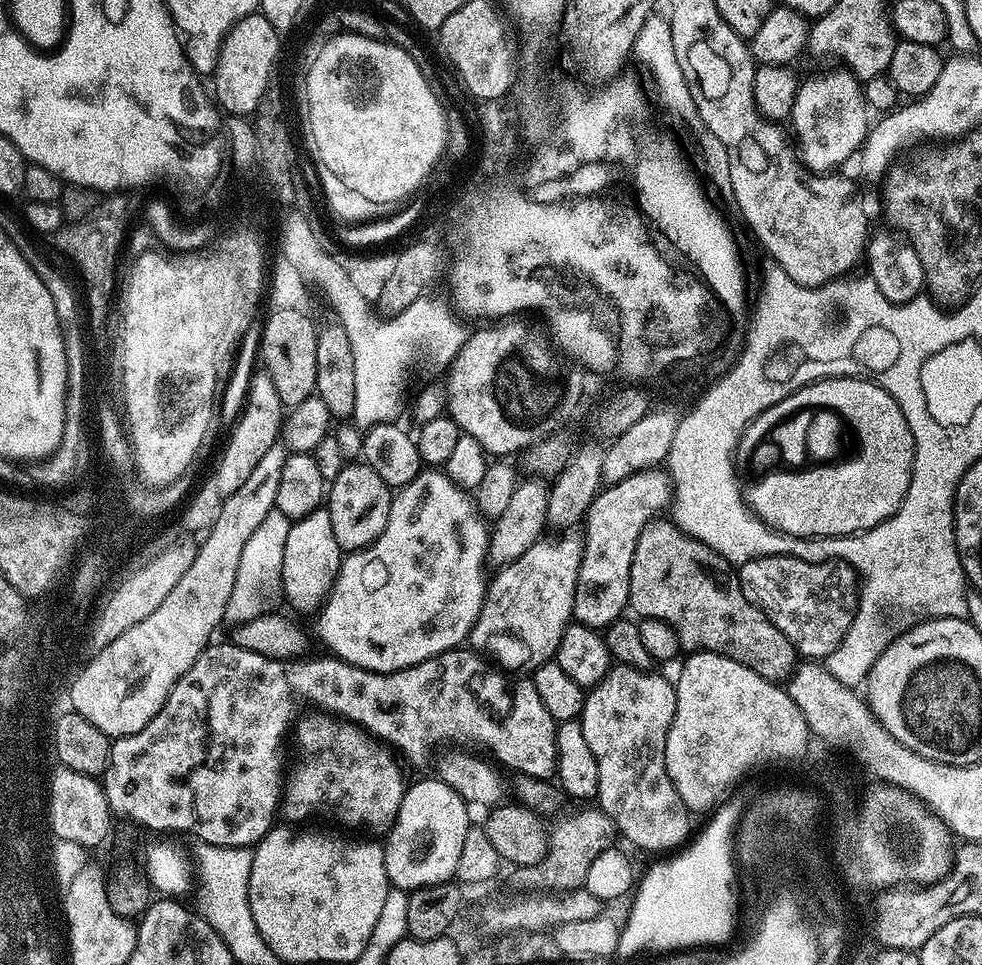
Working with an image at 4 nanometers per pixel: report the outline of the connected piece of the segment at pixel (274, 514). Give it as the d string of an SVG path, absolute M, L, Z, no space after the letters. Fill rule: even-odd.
M276 507L262 518L258 530L250 534L246 546L242 546L242 559L238 562L238 575L234 577L234 594L230 594L230 602L226 606L226 617L232 624L241 624L250 618L263 615L264 592L268 592L280 578L282 570L282 554L286 554L286 534L290 534L293 521L289 520L282 510Z

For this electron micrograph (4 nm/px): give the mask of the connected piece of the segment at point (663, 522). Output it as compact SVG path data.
M668 518L651 520L642 530L642 534L638 538L638 546L634 550L634 562L630 566L630 578L628 579L628 608L631 609L631 611L636 611L637 614L635 613L635 615L637 617L646 620L661 620L662 622L666 622L678 634L680 647L685 653L713 652L714 654L722 654L726 658L734 658L734 662L742 662L742 666L750 666L750 670L762 674L762 678L773 682L785 681L798 662L798 653L794 645L770 623L761 608L756 607L755 604L751 604L751 602L744 597L733 565L729 564L727 560L722 559L714 550L710 550L710 546L706 546L698 538L694 538L690 534L683 532L676 523Z

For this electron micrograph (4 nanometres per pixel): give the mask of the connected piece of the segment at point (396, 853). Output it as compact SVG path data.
M439 778L409 783L404 790L398 818L386 833L382 847L386 858L388 883L393 888L411 890L451 881L456 875L462 842L470 827L469 805Z

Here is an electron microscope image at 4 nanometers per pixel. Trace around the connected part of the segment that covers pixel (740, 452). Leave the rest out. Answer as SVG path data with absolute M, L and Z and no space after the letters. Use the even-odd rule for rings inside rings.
M831 376L826 379L817 380L812 384L808 384L805 387L799 388L794 394L788 395L782 400L782 402L776 403L772 407L768 407L766 410L762 410L762 414L758 414L758 418L754 418L746 426L746 430L742 434L740 439L740 445L736 447L735 461L737 465L744 466L744 463L748 464L750 457L754 454L755 448L762 442L767 441L771 432L779 423L788 419L791 415L802 410L819 410L826 409L831 410L840 415L842 420L852 429L855 430L858 442L860 445L856 448L856 453L853 454L852 460L844 460L841 464L839 462L824 462L819 466L812 466L816 468L805 467L803 470L768 470L765 471L762 476L758 477L752 485L743 489L742 495L749 508L755 512L756 516L760 520L766 522L776 532L785 532L791 536L815 536L817 538L822 536L855 536L857 532L869 532L874 526L881 524L886 518L890 518L898 510L898 506L906 498L906 490L910 486L910 478L912 477L913 470L913 454L916 452L916 443L914 442L913 434L910 433L909 423L906 422L905 415L902 414L901 407L898 406L897 400L885 388L872 382L865 377L855 376Z

